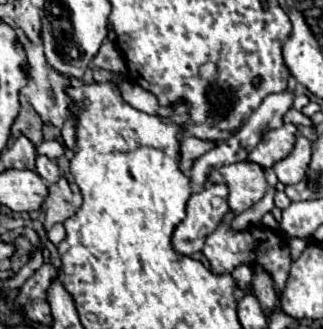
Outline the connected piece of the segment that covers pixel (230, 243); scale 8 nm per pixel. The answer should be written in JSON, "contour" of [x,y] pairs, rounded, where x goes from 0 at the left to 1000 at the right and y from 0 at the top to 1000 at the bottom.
{"contour":[[[709,644],[690,669],[690,681],[659,705],[647,711],[647,723],[635,729],[635,748],[628,748],[628,772],[641,778],[647,802],[653,802],[653,821],[666,833],[697,833],[697,827],[721,827],[728,809],[740,802],[814,802],[827,815],[827,827],[845,839],[845,857],[851,857],[851,888],[870,894],[882,857],[889,857],[889,839],[895,839],[895,809],[901,809],[901,784],[895,784],[895,754],[882,742],[882,729],[870,723],[864,705],[851,699],[833,699],[833,693],[808,693],[808,687],[777,687],[765,699],[746,699],[746,705],[721,705],[709,687],[715,687],[715,669],[728,663],[721,644]]]}

